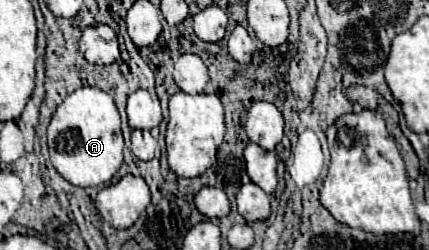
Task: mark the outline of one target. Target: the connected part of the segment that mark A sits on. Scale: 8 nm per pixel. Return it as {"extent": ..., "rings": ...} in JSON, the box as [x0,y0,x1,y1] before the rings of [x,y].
{"extent":[48,87,124,187],"rings":[[[80,87],[70,93],[58,105],[48,125],[48,149],[56,171],[72,185],[90,187],[110,181],[122,165],[124,149],[114,97],[98,87]]]}

